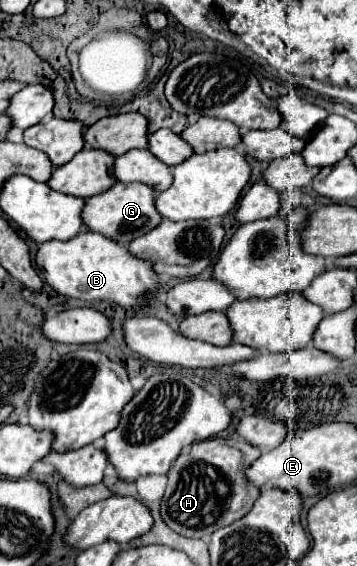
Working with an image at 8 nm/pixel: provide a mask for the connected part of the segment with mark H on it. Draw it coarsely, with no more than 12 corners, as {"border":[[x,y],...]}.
{"border":[[207,439],[169,471],[161,517],[205,539],[253,507],[261,449]]}

